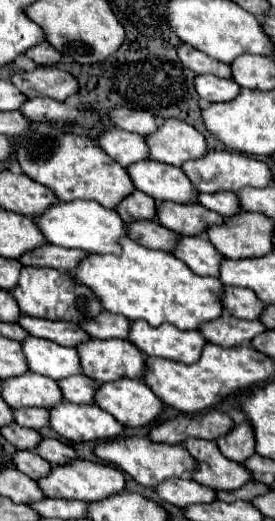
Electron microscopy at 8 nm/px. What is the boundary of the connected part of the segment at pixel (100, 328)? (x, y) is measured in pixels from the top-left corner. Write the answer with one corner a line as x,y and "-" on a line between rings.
103,310
95,320
83,320
83,324
79,326
93,338
123,338
125,340
129,334
129,324
131,322
125,316

